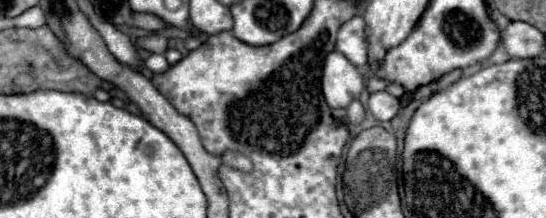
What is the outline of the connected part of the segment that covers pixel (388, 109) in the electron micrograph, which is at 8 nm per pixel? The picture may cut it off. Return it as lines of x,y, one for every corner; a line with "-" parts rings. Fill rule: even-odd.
377,91
377,93
371,93
367,107
377,121
391,121
399,111
399,99
389,95
387,91

